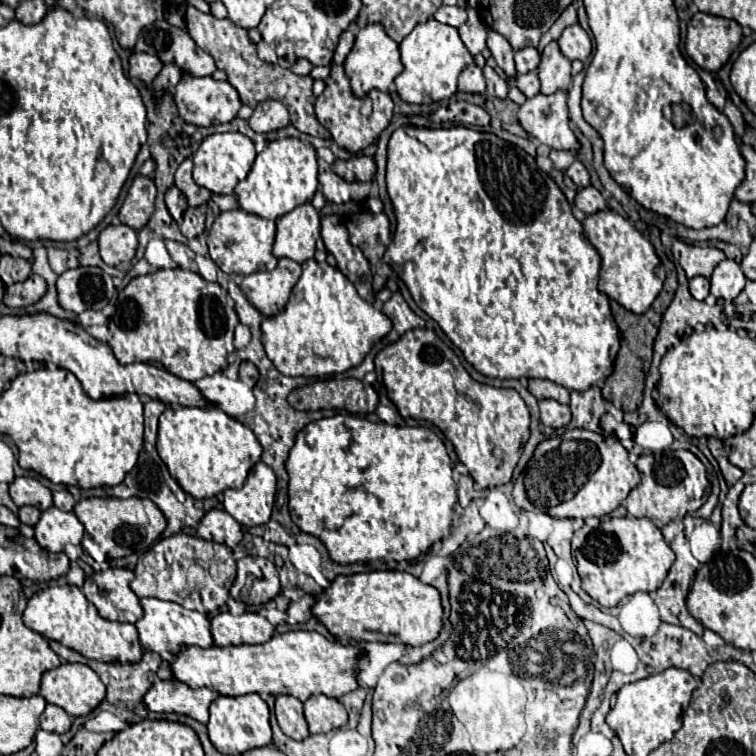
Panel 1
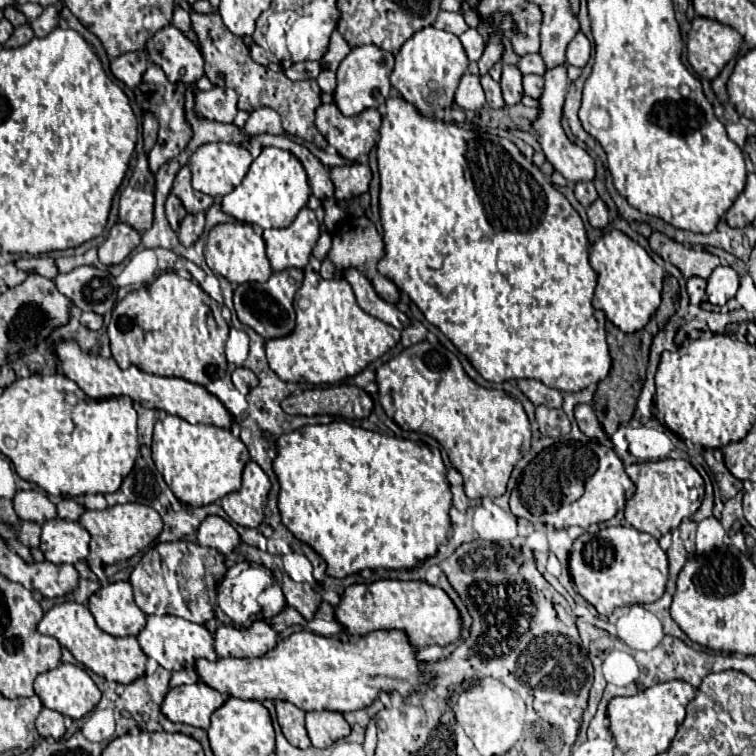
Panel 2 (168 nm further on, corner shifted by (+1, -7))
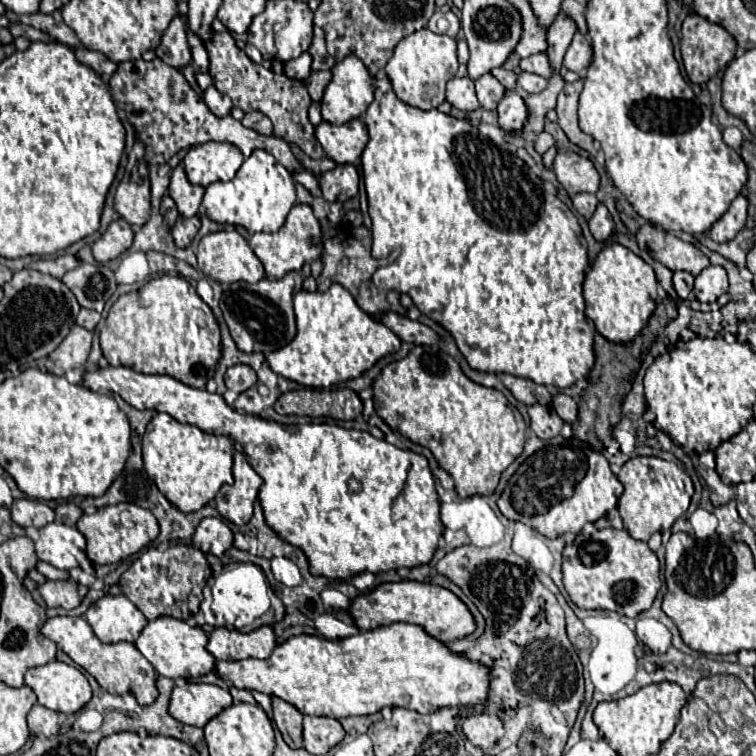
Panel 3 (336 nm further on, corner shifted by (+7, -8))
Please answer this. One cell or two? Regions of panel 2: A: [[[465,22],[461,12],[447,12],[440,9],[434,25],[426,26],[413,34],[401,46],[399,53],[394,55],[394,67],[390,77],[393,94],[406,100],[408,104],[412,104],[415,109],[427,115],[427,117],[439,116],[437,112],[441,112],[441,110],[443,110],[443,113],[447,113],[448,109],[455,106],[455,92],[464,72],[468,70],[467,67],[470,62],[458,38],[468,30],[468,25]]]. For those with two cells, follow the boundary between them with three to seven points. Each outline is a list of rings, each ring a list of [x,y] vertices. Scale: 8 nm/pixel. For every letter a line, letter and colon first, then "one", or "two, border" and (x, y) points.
A: two, border (433, 27), (451, 31), (457, 36)

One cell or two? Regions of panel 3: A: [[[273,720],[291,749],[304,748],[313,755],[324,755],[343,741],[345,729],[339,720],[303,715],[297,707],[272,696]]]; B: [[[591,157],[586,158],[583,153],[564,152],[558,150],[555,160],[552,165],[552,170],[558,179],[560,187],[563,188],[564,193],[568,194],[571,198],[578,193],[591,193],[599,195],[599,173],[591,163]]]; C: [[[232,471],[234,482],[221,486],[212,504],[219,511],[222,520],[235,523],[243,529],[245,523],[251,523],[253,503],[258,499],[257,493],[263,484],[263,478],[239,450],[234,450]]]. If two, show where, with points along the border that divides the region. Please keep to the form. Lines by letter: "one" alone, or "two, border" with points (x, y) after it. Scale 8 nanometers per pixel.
A: two, border (304, 715), (301, 720), (303, 747)
B: one
C: one

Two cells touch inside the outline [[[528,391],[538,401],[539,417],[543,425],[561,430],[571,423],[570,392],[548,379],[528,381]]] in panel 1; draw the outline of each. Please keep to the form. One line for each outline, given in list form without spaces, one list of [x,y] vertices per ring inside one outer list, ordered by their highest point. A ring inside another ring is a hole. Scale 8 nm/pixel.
[[[530,379],[527,389],[537,401],[541,399],[554,399],[558,403],[569,404],[571,398],[569,390],[548,379]]]
[[[554,399],[538,401],[539,417],[543,425],[561,430],[571,423],[571,409],[569,404],[558,403]]]

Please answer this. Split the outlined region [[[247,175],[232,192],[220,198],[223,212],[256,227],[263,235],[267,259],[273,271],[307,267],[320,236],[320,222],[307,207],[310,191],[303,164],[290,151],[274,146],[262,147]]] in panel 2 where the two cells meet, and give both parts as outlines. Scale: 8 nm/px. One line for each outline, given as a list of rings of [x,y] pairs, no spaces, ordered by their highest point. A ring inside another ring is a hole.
[[[274,146],[262,148],[261,154],[253,160],[241,184],[219,199],[225,214],[236,218],[237,221],[251,224],[260,232],[289,226],[312,195],[305,168],[297,156]]]
[[[305,205],[289,226],[261,231],[273,271],[307,267],[313,247],[319,240],[319,223],[315,211]]]

